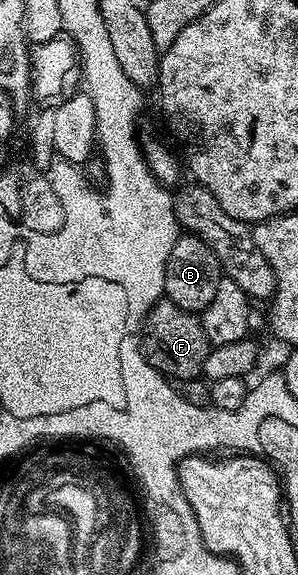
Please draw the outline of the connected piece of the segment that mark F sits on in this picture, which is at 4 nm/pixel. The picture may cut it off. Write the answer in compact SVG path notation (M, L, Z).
M160 299L155 306L148 311L147 318L141 326L141 348L143 358L164 377L172 382L203 377L205 359L210 355L213 348L207 340L203 330L203 322L198 316L173 302Z

